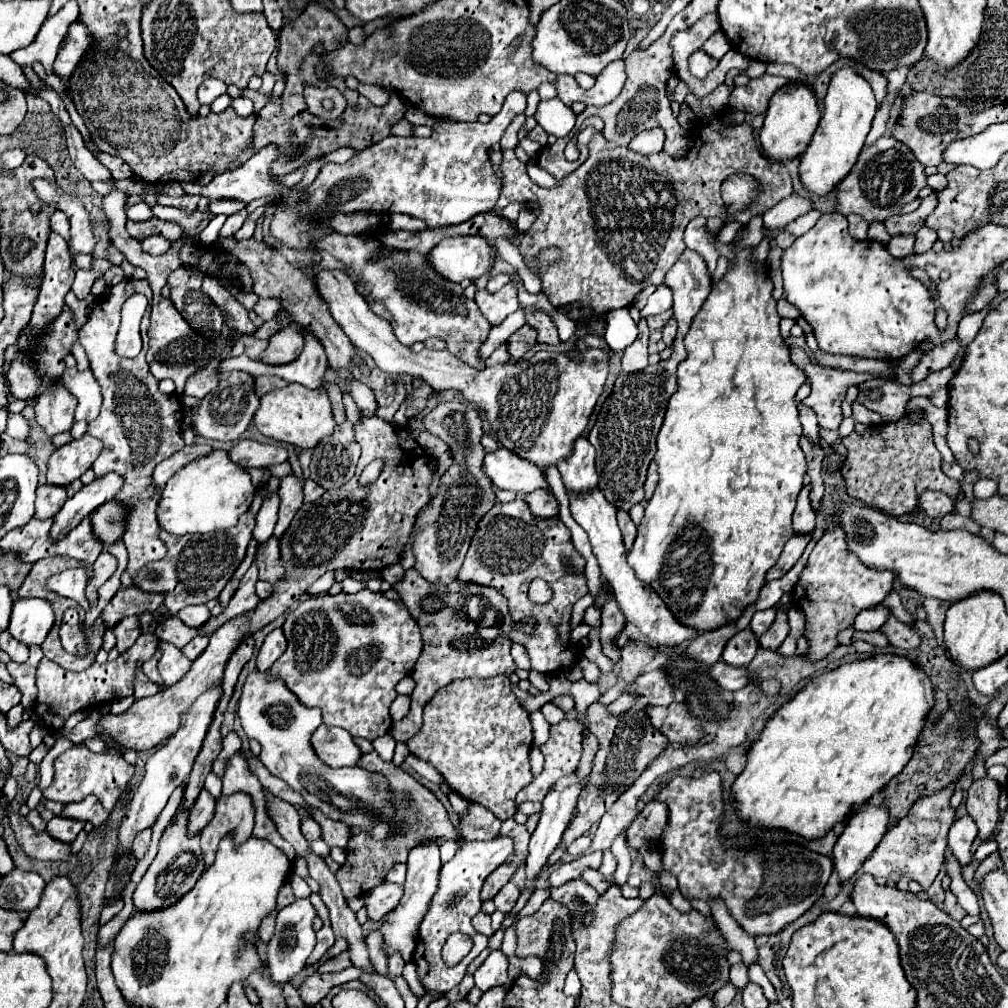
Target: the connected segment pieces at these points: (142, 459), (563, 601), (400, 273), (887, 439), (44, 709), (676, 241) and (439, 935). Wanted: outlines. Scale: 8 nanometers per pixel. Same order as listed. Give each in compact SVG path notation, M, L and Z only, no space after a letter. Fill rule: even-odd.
M127 279L109 289L109 299L99 303L87 325L79 331L79 341L87 351L91 371L101 385L103 405L95 421L89 423L89 435L103 441L105 449L93 463L95 477L107 473L119 473L123 477L123 487L115 495L115 501L121 501L127 507L127 525L123 531L123 543L129 551L129 573L135 575L143 565L159 561L165 557L167 547L159 538L159 527L155 519L155 507L161 495L161 489L153 485L151 473L159 461L171 457L183 449L181 441L181 421L183 407L177 395L165 395L159 391L159 381L151 375L145 361L145 353L135 359L123 359L115 353L115 335L119 329L119 311L127 297L133 293L143 293L151 301L151 287L147 281Z
M517 497L509 503L495 503L485 517L481 517L475 537L471 539L471 547L467 551L465 563L459 571L459 583L471 585L487 585L495 591L503 593L509 601L509 615L513 621L521 621L523 617L535 617L537 629L535 635L527 635L525 631L511 631L509 637L515 643L521 643L527 649L531 659L531 669L539 673L557 673L573 667L579 661L579 643L571 641L571 609L577 599L589 593L587 579L583 573L571 573L563 569L561 557L567 555L577 571L583 571L583 557L575 551L571 543L569 529L561 523L559 517L539 519L531 515L527 503ZM527 547L527 557L525 557ZM541 577L553 589L553 599L547 605L535 605L527 599L529 583Z
M327 233L319 241L319 249L329 251L333 257L341 259L351 269L351 279L355 281L359 293L369 301L381 301L393 315L393 331L399 343L413 345L425 341L427 337L439 337L447 343L447 349L475 369L483 369L485 361L479 357L479 347L491 331L491 323L481 315L477 303L463 295L461 285L445 281L435 273L421 253L385 253L377 259L371 259L373 253L381 251L379 241L361 239L355 235Z
M925 415L921 417L919 423L907 423L907 417L903 417L901 421L891 423L891 425L869 427L863 433L853 431L849 437L843 439L843 445L847 447L847 459L845 459L843 469L841 469L843 483L845 483L845 493L849 497L855 497L855 499L871 505L871 507L879 507L881 511L885 511L893 517L917 511L917 497L919 497L919 493L923 493L927 489L945 491L947 495L959 495L959 491L961 491L959 481L949 479L941 471L941 453L937 451L937 447L933 443L931 425L925 419Z
M141 633L141 637L135 641L135 645L127 653L123 653L121 657L117 657L111 663L109 661L103 665L93 663L89 669L85 669L81 673L65 671L57 663L43 657L39 667L37 667L37 689L39 689L39 693L37 693L35 713L39 713L39 719L43 721L43 725L49 731L55 731L55 729L61 729L65 719L69 719L69 715L79 711L79 709L85 709L85 707L99 709L101 705L105 705L113 699L133 695L135 663L149 659L155 651L157 651L157 637L151 633Z
M727 111L715 113L709 119L695 121L695 129L691 131L691 153L687 153L687 157L681 159L667 157L665 153L639 155L629 147L619 147L619 145L611 147L609 143L611 141L607 141L599 131L595 131L593 139L589 141L589 159L573 173L569 173L565 179L559 179L557 185L551 189L531 183L525 165L515 157L515 153L503 151L501 169L505 175L505 185L501 189L501 197L496 207L501 210L513 201L539 205L539 215L531 225L531 229L527 231L527 235L523 237L523 245L519 249L523 261L533 273L538 275L536 272L538 254L548 247L561 249L561 259L539 274L541 291L549 297L553 307L565 307L573 301L583 301L593 305L595 313L607 313L611 309L629 307L635 295L643 291L647 285L661 285L665 273L681 257L681 253L685 251L683 231L691 219L695 219L697 215L709 215L709 217L721 217L725 223L739 221L747 225L751 217L763 215L767 209L771 209L773 205L777 205L779 201L787 199L793 193L789 171L781 163L767 161L753 139L753 127L747 123L731 125ZM743 173L757 179L759 195L745 211L737 213L731 219L727 217L727 207L721 199L721 183L731 175L743 175Z
M499 835L491 841L467 841L459 847L457 855L451 861L443 863L441 873L439 873L439 889L433 897L429 913L425 915L425 919L421 923L417 949L413 953L413 961L417 965L417 977L419 977L419 983L423 985L425 993L433 993L433 991L447 993L449 989L459 985L461 979L465 977L465 971L467 971L469 963L487 947L489 939L473 929L471 919L473 919L473 915L477 915L481 911L479 893L481 893L481 885L483 885L485 877L489 873L493 873L511 853L513 853L513 841L509 837ZM455 931L471 935L475 945L473 945L473 951L459 965L447 967L441 959L441 949L443 949L447 937Z

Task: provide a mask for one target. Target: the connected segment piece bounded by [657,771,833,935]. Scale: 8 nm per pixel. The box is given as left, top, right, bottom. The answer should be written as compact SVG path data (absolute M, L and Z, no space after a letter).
M711 771L699 779L675 777L659 795L657 801L667 803L669 807L669 823L663 831L659 841L663 867L671 871L677 881L679 889L685 897L697 897L709 901L711 897L721 897L729 907L735 921L749 933L749 935L773 935L783 931L789 923L801 917L821 895L827 885L827 879L833 871L833 863L829 857L813 853L801 845L757 845L751 851L733 851L725 849L723 841L717 835L723 803L721 803L721 777L719 773Z

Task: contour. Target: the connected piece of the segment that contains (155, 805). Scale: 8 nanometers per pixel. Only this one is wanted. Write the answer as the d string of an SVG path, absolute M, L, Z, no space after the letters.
M215 683L215 685L211 685L211 689L207 689L205 693L201 693L197 697L197 701L191 705L191 709L187 713L183 713L181 725L177 729L177 733L173 737L169 737L167 743L155 755L149 757L149 761L145 765L143 781L141 781L139 789L135 791L135 797L133 797L133 801L129 805L129 811L127 811L127 815L125 815L123 823L121 823L121 829L119 829L119 847L131 847L135 833L143 831L143 829L147 829L147 827L151 827L155 823L157 815L167 805L167 799L171 797L171 793L191 773L193 761L195 761L195 757L201 751L203 739L205 739L207 729L209 729L209 725L213 721L213 715L215 715L215 709L217 709L221 693L223 693L221 691L221 683Z

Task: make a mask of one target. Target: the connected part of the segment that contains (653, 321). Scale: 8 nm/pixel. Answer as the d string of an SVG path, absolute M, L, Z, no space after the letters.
M665 311L665 313L661 313L661 315L649 317L649 319L647 319L647 325L649 325L649 329L663 329L665 323L667 323L671 317L673 317L673 311Z

